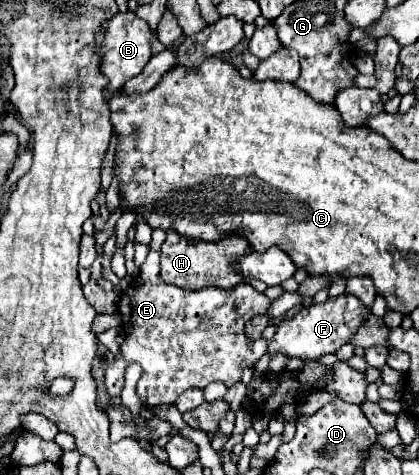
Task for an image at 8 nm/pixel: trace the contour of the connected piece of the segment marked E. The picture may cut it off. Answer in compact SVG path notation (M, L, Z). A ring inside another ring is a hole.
M149 250L147 260L139 268L139 276L119 300L125 342L121 344L121 358L115 358L105 370L107 392L111 396L121 394L123 372L129 362L137 362L143 370L137 382L137 394L149 408L175 404L187 388L205 388L213 380L231 386L241 380L243 364L253 366L267 352L267 340L251 341L243 328L247 320L267 314L269 308L271 300L245 282L227 290L185 290L167 284L159 274L159 252Z

